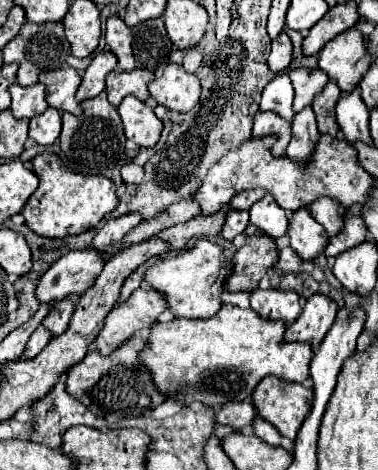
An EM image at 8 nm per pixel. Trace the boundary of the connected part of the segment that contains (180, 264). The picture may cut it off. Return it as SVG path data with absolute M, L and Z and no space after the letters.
M201 238L193 248L173 256L159 258L155 266L151 266L143 280L153 290L161 292L169 304L169 310L177 318L211 318L221 308L221 292L223 282L231 272L231 260L225 258L223 248L219 244Z

